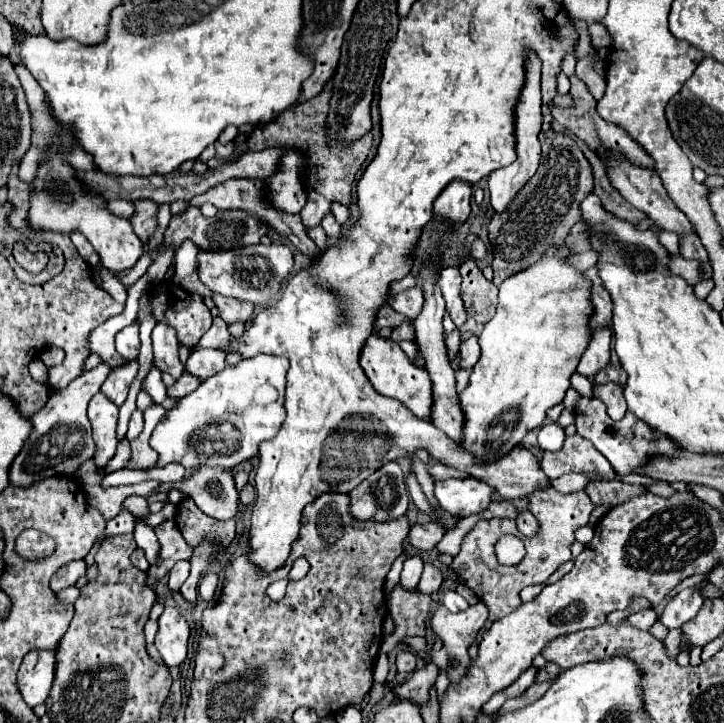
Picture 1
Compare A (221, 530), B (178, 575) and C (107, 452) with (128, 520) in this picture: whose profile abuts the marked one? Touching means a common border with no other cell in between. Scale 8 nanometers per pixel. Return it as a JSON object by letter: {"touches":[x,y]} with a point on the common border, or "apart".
{"A":"apart","B":"apart","C":"apart"}

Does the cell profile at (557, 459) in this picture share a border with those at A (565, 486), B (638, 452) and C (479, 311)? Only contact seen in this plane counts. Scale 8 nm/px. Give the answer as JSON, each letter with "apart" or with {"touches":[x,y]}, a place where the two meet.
{"A":{"touches":[566,473]},"B":{"touches":[598,451]},"C":"apart"}

